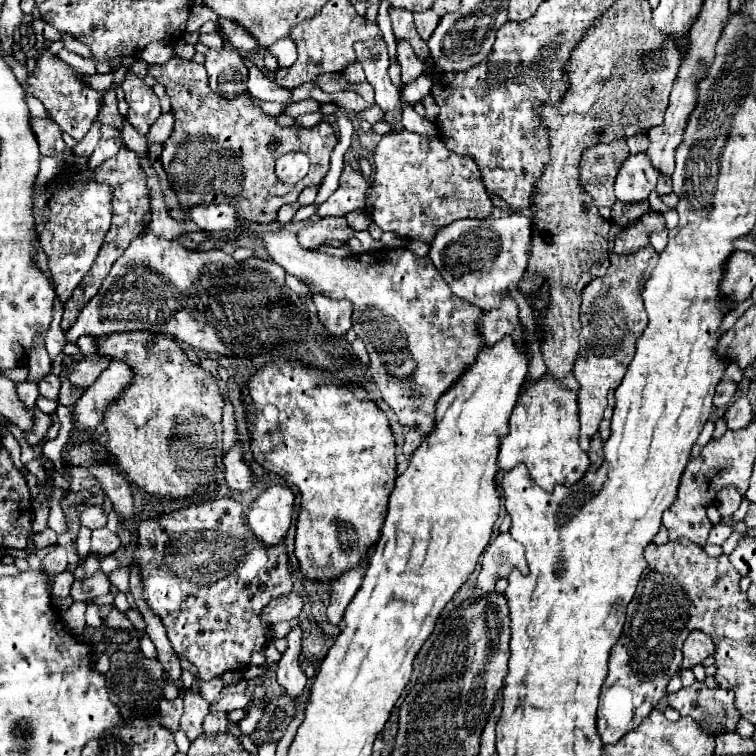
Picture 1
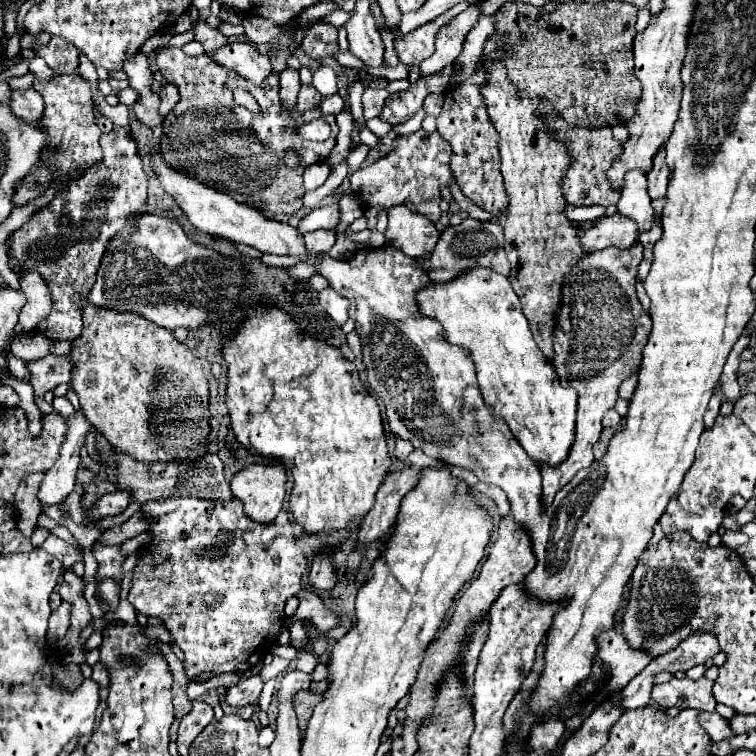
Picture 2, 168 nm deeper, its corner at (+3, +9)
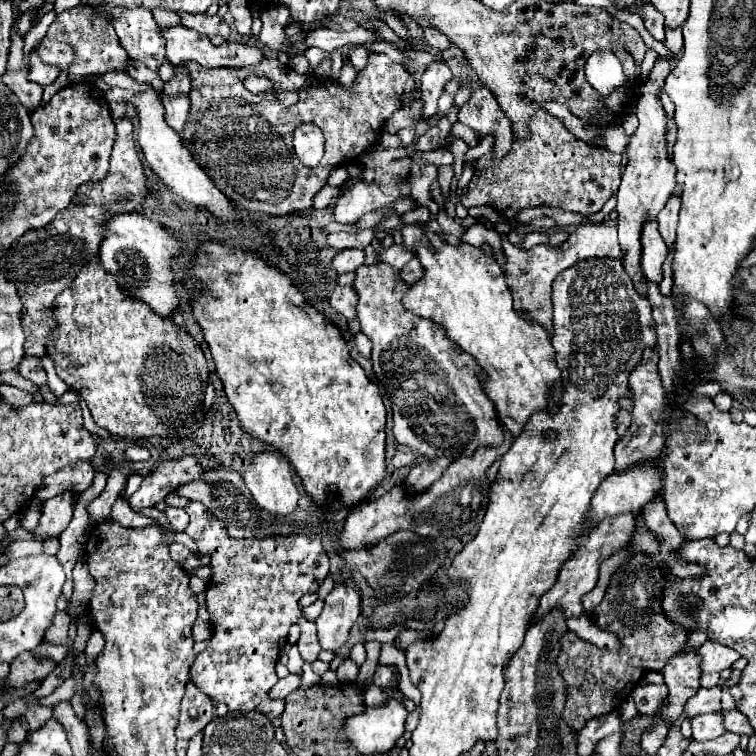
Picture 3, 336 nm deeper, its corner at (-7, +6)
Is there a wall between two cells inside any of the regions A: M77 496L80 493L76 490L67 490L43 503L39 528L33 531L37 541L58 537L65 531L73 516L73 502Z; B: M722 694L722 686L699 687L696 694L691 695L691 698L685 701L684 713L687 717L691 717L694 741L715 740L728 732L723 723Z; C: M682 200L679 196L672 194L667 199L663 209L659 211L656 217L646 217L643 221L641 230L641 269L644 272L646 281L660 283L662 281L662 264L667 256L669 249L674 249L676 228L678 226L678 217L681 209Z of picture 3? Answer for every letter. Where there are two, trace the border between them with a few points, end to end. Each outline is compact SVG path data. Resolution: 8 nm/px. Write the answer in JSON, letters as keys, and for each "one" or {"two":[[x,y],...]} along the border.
{"A":"one","B":{"two":[[721,711],[700,713],[691,717]]},"C":{"two":[[656,217],[658,232],[669,248]]}}

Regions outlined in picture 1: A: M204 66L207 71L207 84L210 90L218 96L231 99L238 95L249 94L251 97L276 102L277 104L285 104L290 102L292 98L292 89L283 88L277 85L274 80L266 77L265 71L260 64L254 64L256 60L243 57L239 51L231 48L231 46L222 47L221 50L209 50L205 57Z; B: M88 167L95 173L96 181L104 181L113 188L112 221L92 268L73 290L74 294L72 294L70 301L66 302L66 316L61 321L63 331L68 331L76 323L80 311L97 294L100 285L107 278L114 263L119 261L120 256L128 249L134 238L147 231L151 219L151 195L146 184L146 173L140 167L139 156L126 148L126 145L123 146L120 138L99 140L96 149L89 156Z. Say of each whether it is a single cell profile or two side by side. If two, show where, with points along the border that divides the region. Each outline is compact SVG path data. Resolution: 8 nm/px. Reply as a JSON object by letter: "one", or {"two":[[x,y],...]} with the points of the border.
{"A":{"two":[[244,57],[244,67],[247,70],[247,93]]},"B":{"two":[[123,146],[113,156],[103,161],[94,171]]}}

